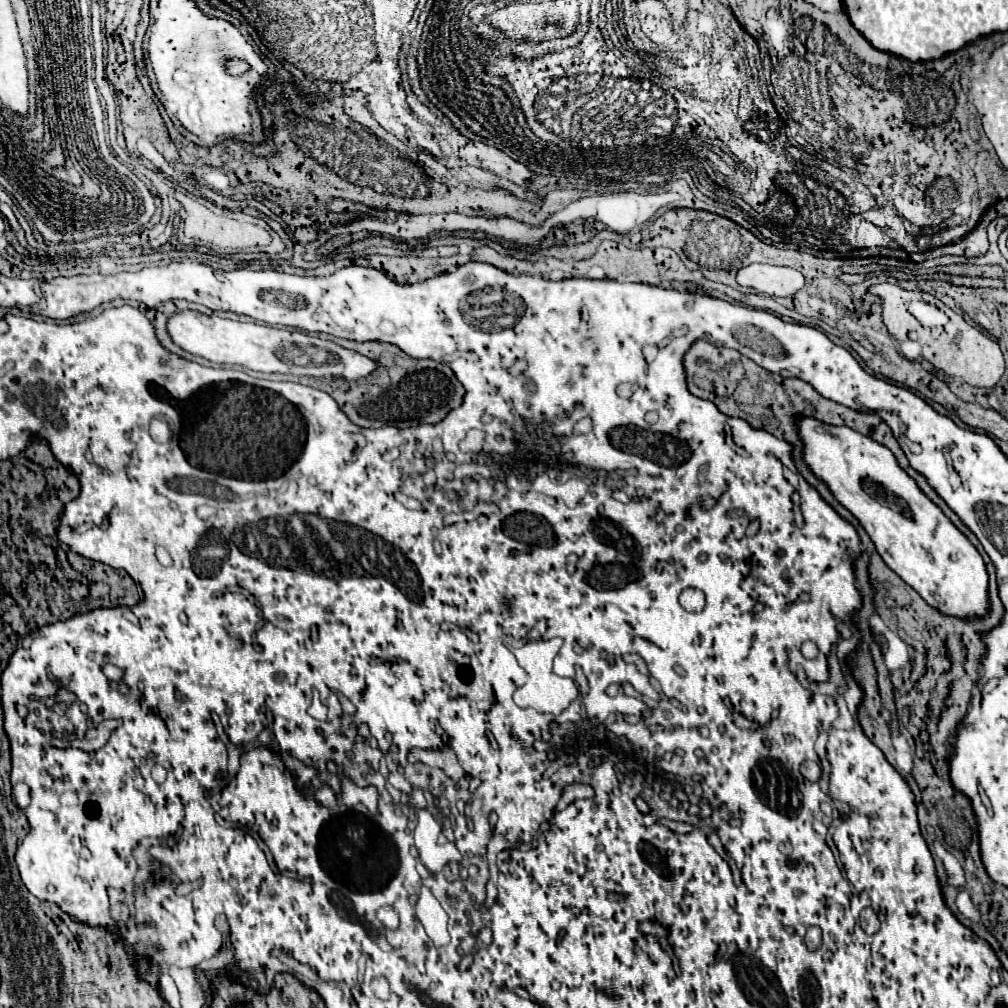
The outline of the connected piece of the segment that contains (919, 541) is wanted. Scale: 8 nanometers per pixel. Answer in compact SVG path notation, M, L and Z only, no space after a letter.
M796 417L796 425L804 443L804 463L860 521L884 563L942 613L984 615L988 575L980 553L900 469L892 451L850 427L824 425L814 417Z

